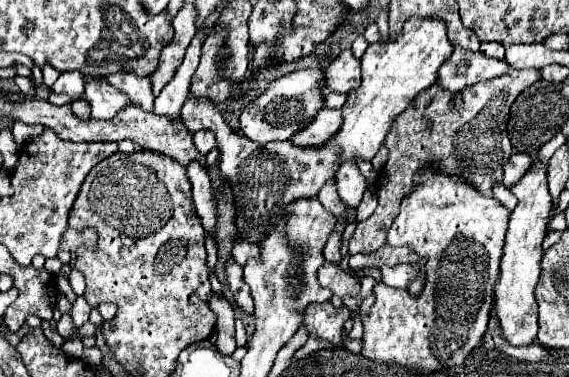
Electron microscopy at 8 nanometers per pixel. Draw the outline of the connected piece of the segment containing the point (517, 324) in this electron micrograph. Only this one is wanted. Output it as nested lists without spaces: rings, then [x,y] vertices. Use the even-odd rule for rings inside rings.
[[[538,151],[532,157],[530,171],[510,189],[518,205],[510,213],[508,233],[504,243],[504,255],[500,263],[500,277],[496,283],[496,313],[500,317],[500,327],[508,343],[512,345],[530,345],[536,341],[538,331],[538,305],[534,297],[534,287],[540,275],[540,259],[542,259],[542,239],[546,237],[546,223],[550,219],[552,199],[546,187],[546,167],[548,161],[540,161]]]

